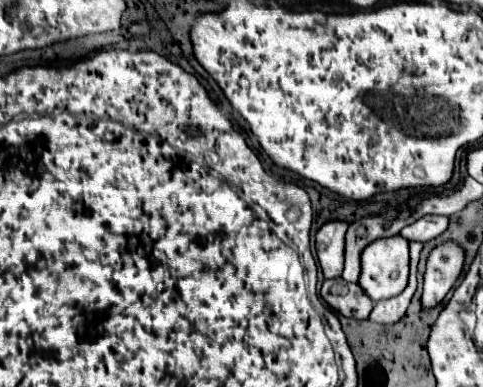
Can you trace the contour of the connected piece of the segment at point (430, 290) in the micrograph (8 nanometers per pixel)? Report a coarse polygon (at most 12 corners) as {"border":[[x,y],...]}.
{"border":[[449,241],[427,257],[423,305],[449,293],[465,265],[465,249]]}

